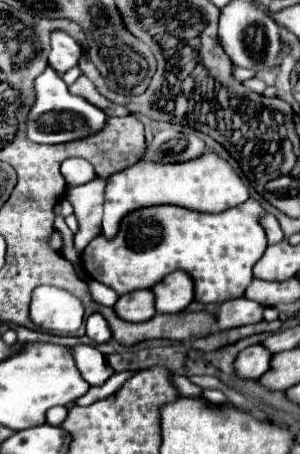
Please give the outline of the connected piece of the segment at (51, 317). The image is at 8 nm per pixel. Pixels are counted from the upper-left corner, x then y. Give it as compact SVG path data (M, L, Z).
M36 287L30 303L30 318L44 331L68 335L82 325L84 307L74 295L58 287Z

